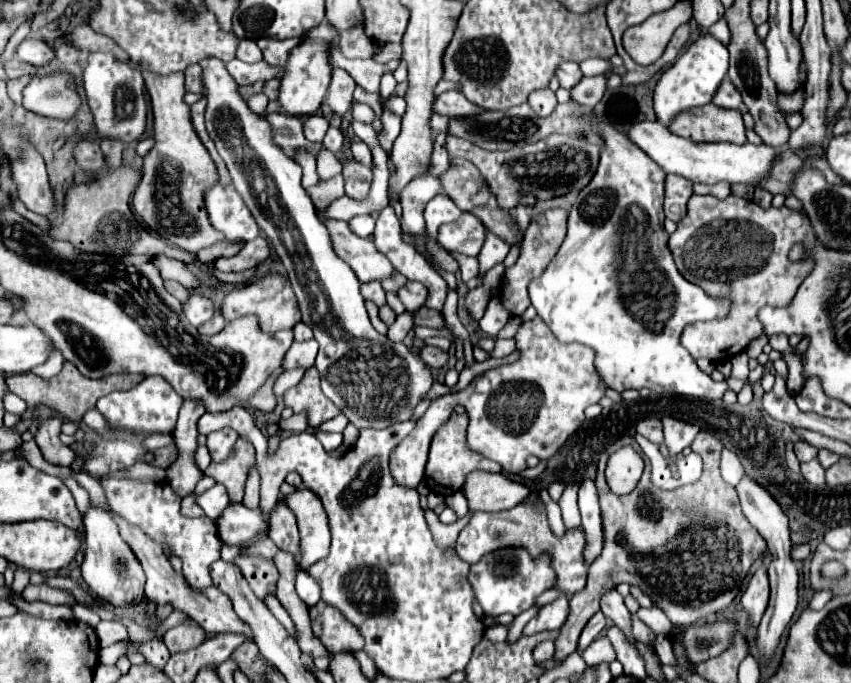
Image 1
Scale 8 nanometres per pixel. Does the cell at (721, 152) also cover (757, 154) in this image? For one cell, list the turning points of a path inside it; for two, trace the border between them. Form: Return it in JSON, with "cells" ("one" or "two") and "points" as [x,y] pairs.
{"cells":"one","points":[[741,161]]}

